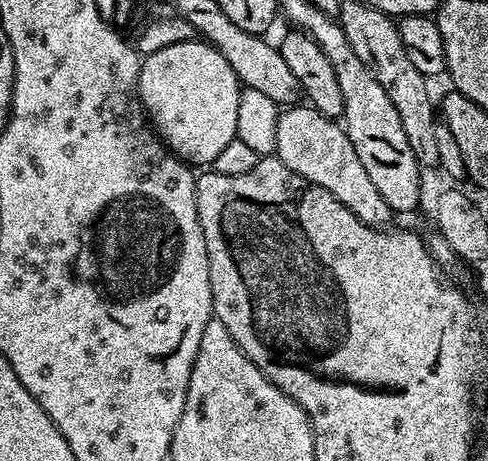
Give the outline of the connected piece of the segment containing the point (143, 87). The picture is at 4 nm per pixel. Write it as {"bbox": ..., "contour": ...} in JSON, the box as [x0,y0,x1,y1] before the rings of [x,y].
{"bbox":[138,39,242,167],"contour":[[[205,39],[172,43],[172,47],[156,51],[143,60],[138,76],[138,96],[154,132],[171,153],[194,167],[209,166],[236,140],[236,110],[242,91],[228,59]]]}

